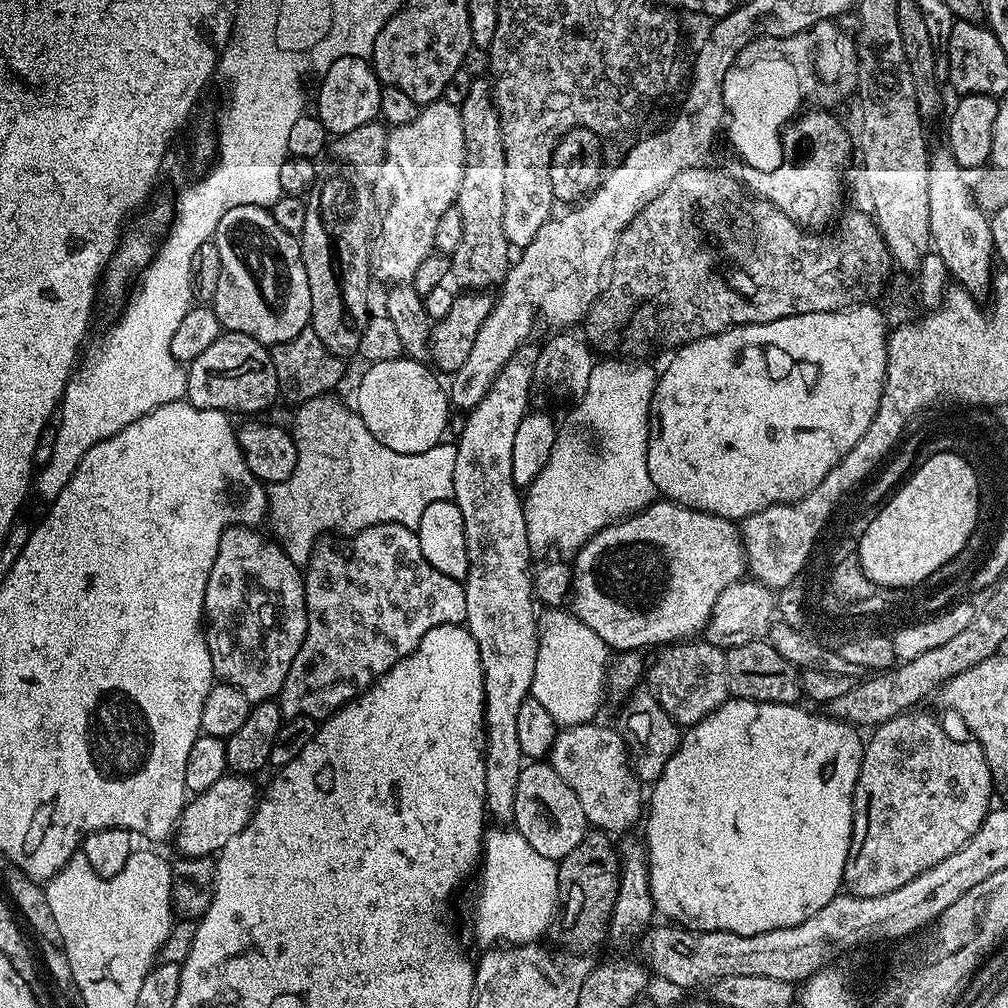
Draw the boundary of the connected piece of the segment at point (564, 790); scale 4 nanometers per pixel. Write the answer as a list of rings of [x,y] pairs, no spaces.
[[[548,762],[525,763],[522,774],[518,774],[518,794],[514,794],[512,820],[516,831],[534,846],[534,850],[538,850],[538,854],[542,854],[542,858],[557,862],[584,840],[590,828],[582,802],[578,802],[578,794],[558,778]]]

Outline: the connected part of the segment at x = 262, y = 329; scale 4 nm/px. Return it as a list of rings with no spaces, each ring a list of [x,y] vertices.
[[[234,206],[234,210],[226,210],[226,214],[222,214],[222,222],[218,222],[214,242],[218,246],[218,256],[222,258],[222,274],[214,297],[214,311],[220,319],[221,329],[241,332],[259,344],[275,346],[309,327],[312,318],[310,282],[306,278],[299,239],[278,226],[269,209]]]

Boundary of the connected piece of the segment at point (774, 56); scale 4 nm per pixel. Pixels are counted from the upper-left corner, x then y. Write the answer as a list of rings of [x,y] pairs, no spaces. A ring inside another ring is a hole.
[[[762,36],[751,40],[746,47],[736,54],[726,75],[724,75],[724,111],[726,113],[726,132],[732,148],[753,168],[753,173],[772,172],[784,156],[782,133],[784,125],[801,111],[800,71],[808,60],[804,48],[795,48],[795,43],[785,43],[774,36]]]

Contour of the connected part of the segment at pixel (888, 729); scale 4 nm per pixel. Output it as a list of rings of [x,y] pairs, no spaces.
[[[920,711],[899,712],[897,716],[890,718],[884,724],[877,724],[874,731],[869,735],[873,736],[867,737],[858,782],[854,786],[854,794],[852,795],[852,841],[846,858],[846,866],[844,867],[843,887],[853,896],[881,896],[886,894],[890,890],[905,884],[917,872],[923,872],[929,864],[934,864],[937,860],[954,854],[954,850],[961,848],[980,829],[982,822],[993,807],[992,788],[994,789],[994,777],[982,746],[975,738],[955,740],[930,713]]]

